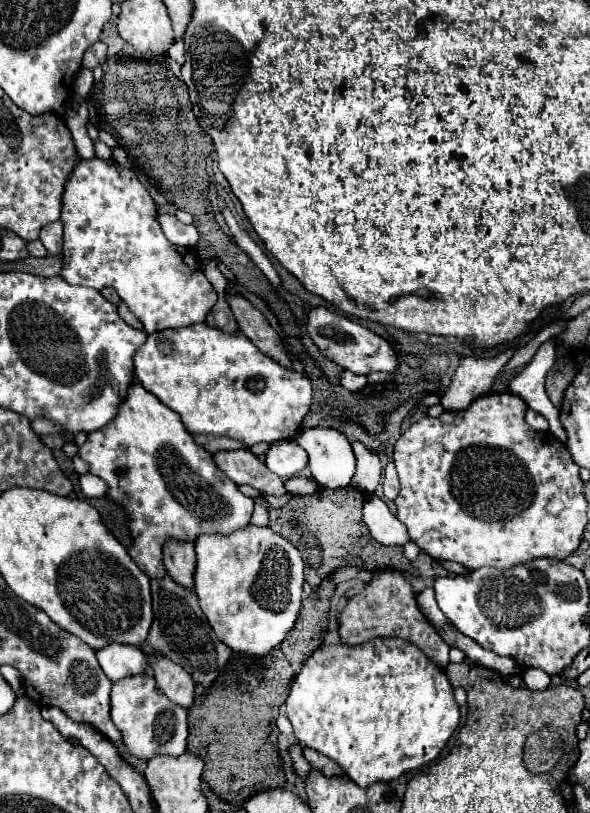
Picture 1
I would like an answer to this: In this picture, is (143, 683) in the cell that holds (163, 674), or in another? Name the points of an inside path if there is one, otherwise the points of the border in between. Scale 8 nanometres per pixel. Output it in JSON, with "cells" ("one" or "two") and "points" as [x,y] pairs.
{"cells":"two","points":[[149,671],[153,675],[158,688],[174,704],[188,709]]}

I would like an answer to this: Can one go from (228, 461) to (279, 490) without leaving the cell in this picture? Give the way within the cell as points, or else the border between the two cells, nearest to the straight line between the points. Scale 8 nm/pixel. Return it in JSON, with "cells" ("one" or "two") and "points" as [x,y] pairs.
{"cells":"one","points":[[232,470]]}

